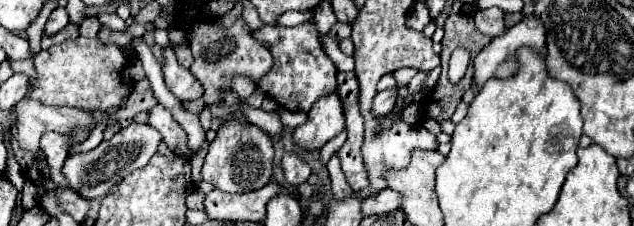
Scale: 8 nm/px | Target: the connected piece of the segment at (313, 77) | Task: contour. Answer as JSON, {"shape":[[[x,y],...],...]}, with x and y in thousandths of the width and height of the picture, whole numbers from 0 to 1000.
{"shape":[[[491,93],[475,102],[468,119],[443,119],[443,111],[415,111],[402,137],[402,173],[421,199],[421,217],[434,252],[431,305],[405,358],[405,376],[427,420],[440,473],[456,491],[487,491],[491,465],[506,429],[532,403],[532,305],[525,270],[513,243],[509,199],[503,181],[503,146]]]}

